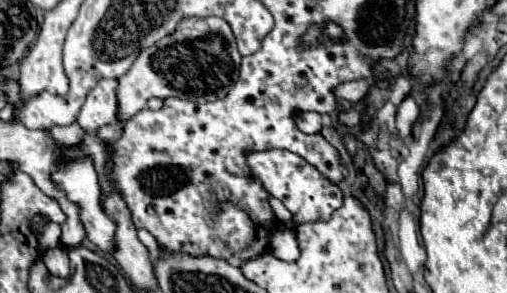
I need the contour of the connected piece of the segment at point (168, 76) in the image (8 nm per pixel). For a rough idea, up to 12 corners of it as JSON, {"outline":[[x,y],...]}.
{"outline":[[220,17],[182,19],[118,79],[108,143],[150,97],[208,103],[242,55]]}

